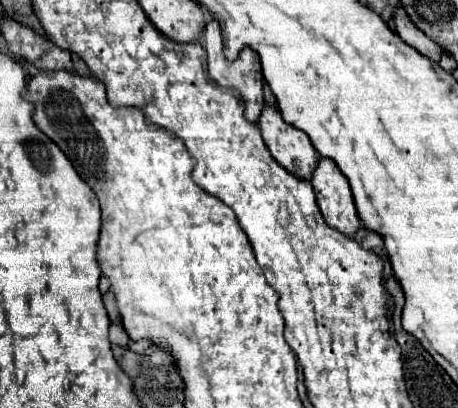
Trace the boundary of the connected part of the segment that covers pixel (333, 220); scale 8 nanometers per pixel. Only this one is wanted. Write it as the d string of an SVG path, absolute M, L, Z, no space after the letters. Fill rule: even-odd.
M320 157L310 181L324 221L344 235L354 235L360 227L360 219L348 179L338 171L336 163L328 157Z

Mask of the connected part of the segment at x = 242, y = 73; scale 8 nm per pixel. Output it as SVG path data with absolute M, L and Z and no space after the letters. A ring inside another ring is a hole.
M210 19L204 27L204 33L202 33L202 43L204 43L204 49L208 53L208 73L210 77L220 85L220 87L226 87L226 89L234 89L240 93L240 97L244 99L244 117L248 121L258 121L258 115L264 107L264 95L262 95L262 83L264 83L264 77L262 77L262 69L260 69L260 57L256 51L252 51L250 47L244 47L238 55L236 61L228 61L222 53L222 37L220 37L220 25L216 19Z

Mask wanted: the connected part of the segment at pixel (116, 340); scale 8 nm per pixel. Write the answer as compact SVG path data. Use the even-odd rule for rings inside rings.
M112 323L109 328L109 340L112 344L129 347L130 338L120 324Z

